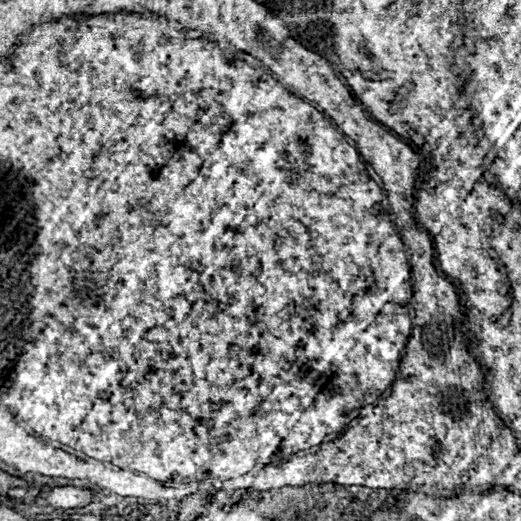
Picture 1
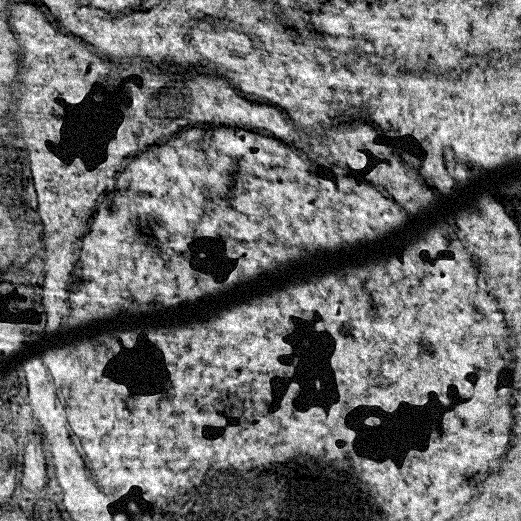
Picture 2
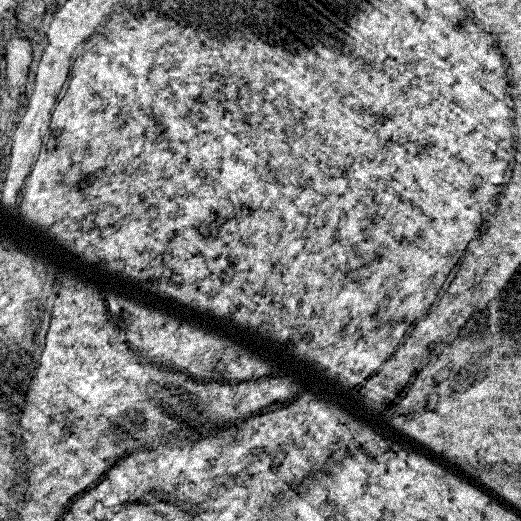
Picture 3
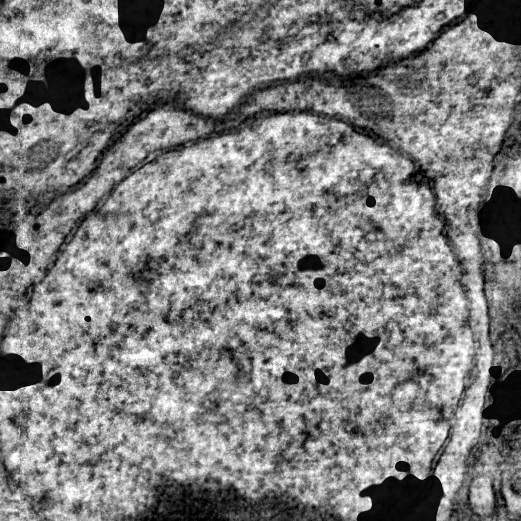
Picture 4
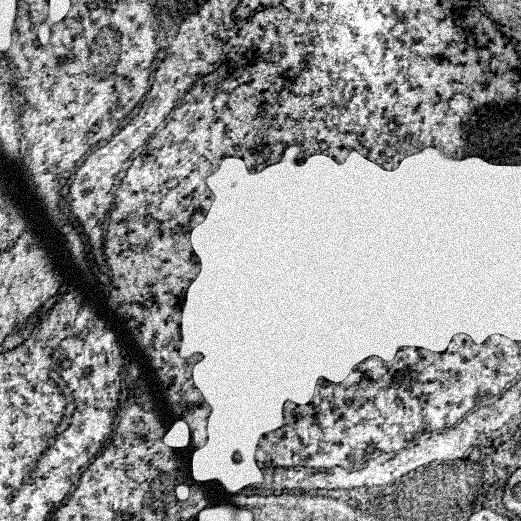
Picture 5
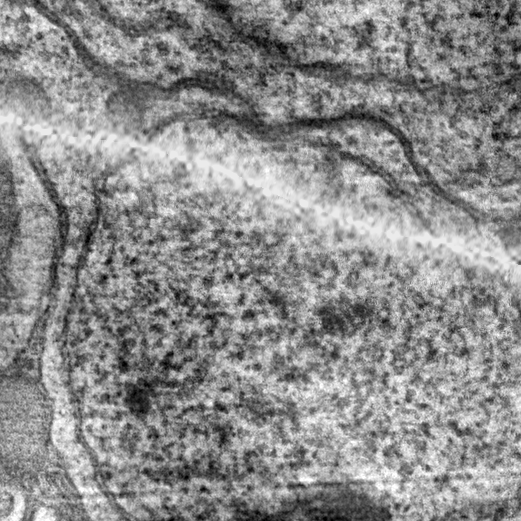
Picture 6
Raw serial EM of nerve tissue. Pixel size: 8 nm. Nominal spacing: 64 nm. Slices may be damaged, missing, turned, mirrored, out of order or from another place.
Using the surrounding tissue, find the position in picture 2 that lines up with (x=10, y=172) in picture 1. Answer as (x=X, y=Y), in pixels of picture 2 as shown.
(x=359, y=483)

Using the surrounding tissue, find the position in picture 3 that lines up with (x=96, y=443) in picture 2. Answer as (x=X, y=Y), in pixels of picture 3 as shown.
(x=83, y=86)

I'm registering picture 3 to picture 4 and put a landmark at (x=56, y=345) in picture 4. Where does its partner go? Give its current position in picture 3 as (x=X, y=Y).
(x=453, y=177)

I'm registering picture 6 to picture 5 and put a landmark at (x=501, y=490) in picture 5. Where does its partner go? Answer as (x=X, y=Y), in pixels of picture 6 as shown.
(x=9, y=475)

